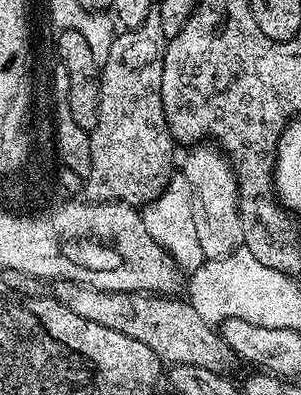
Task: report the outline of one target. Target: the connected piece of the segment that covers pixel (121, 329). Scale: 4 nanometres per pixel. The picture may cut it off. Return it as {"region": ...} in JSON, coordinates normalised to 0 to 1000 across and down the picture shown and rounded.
{"region":[[[226,711],[186,714],[179,727],[196,765],[243,782],[256,803],[322,813],[322,823],[389,833],[389,843],[415,843],[415,853],[442,853],[442,863],[478,866],[545,922],[628,924],[731,944],[767,944],[787,922],[787,901],[741,861],[738,846],[691,820],[611,754],[505,747],[482,737],[326,737]]]}

